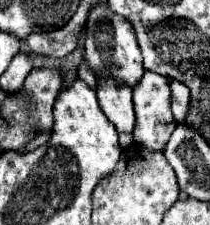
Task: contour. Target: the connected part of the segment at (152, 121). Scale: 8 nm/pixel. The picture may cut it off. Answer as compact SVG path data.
M145 71L137 87L133 87L133 103L137 115L135 143L151 151L163 151L177 125L169 109L169 79Z

